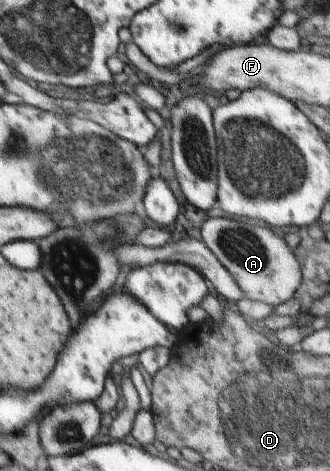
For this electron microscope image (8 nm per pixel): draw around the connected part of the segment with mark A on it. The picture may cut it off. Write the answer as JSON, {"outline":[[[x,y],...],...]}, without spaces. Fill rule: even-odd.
{"outline":[[[224,216],[219,219],[207,219],[201,227],[201,235],[205,245],[208,245],[225,269],[236,278],[240,288],[244,290],[245,298],[277,307],[281,301],[287,301],[301,285],[299,259],[293,257],[287,241],[277,237],[271,227],[259,225],[257,221],[246,221],[245,218],[229,219]]]}

